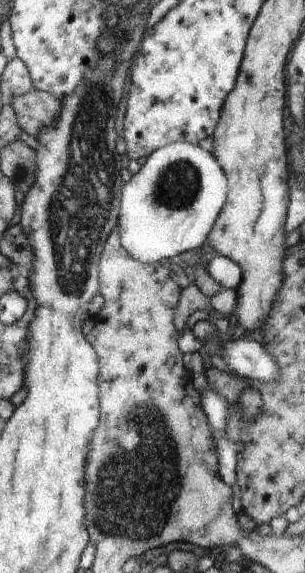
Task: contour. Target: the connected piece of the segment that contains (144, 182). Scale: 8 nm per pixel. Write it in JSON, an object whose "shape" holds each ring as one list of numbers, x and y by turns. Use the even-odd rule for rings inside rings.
{"shape":[[180,141,162,146,147,159,138,174,121,188,122,202,117,221,121,246,142,263,160,263,164,258,202,249,227,200,228,182,220,164,212,153,199,145]]}

